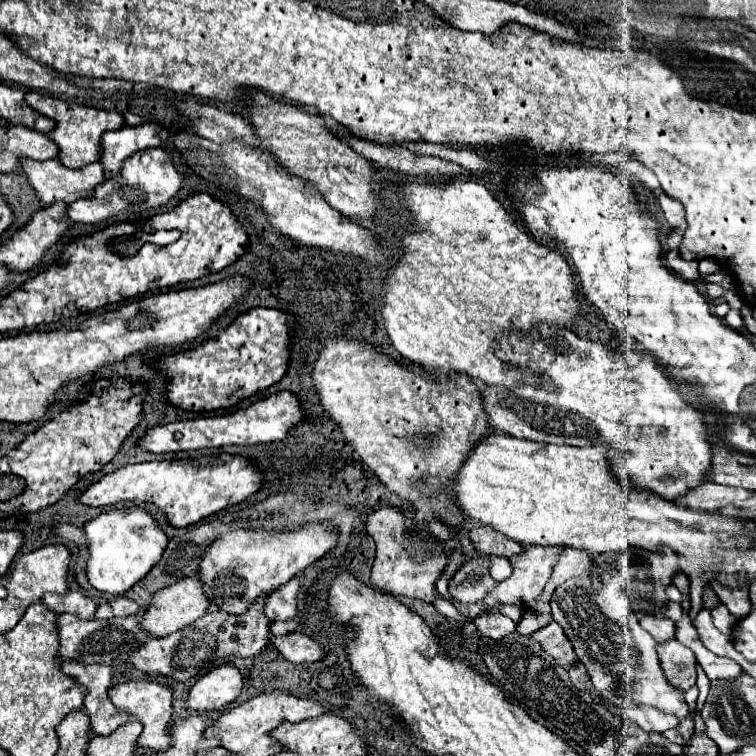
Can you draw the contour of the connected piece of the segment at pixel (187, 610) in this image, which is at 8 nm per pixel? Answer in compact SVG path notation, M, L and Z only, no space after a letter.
M187 577L187 579L179 579L179 583L173 583L171 587L165 587L163 591L157 591L153 595L151 607L145 611L141 627L147 629L153 637L165 637L173 631L183 629L185 625L195 623L201 615L207 613L209 609L209 599L205 597L203 591L203 581L199 577Z

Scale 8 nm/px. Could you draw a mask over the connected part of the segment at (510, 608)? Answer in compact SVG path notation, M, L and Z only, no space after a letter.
M504 605L490 609L489 613L501 613L501 615L507 615L509 619L513 619L513 621L517 623L519 617L521 617L521 613L523 613L523 609L515 605Z

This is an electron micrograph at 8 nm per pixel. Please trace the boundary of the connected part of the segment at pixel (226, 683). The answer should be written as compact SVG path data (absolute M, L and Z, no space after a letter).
M231 663L219 665L199 677L199 681L191 687L187 697L187 707L193 711L211 711L223 709L231 701L235 701L241 693L243 677L239 669Z

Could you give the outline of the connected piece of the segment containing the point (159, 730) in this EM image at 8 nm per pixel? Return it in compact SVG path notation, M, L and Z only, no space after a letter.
M145 679L145 681L125 681L117 683L115 687L109 689L109 697L117 707L127 709L129 713L135 715L137 721L143 723L143 733L137 741L139 747L147 747L151 751L163 751L171 745L171 735L169 735L169 719L173 715L173 693L169 687Z

